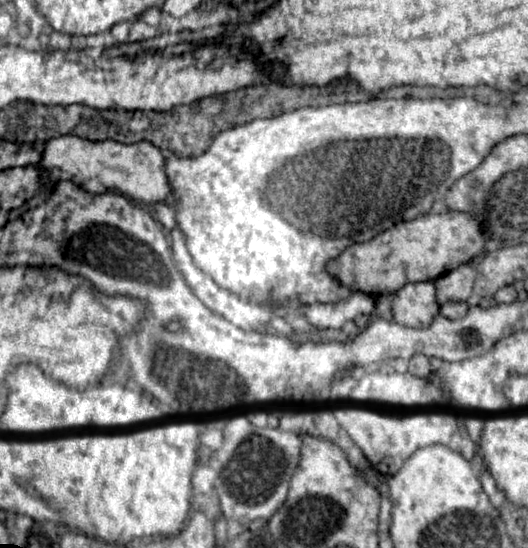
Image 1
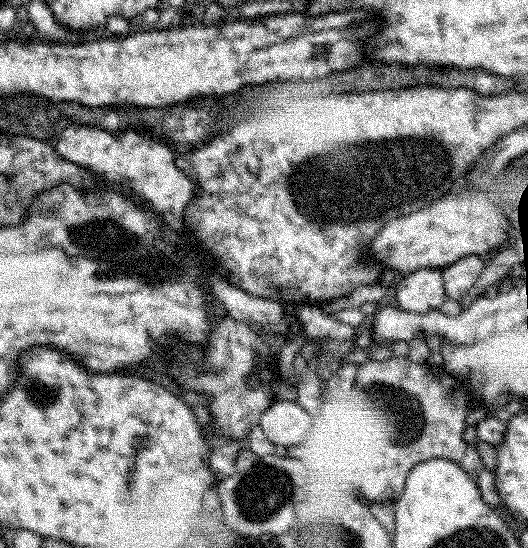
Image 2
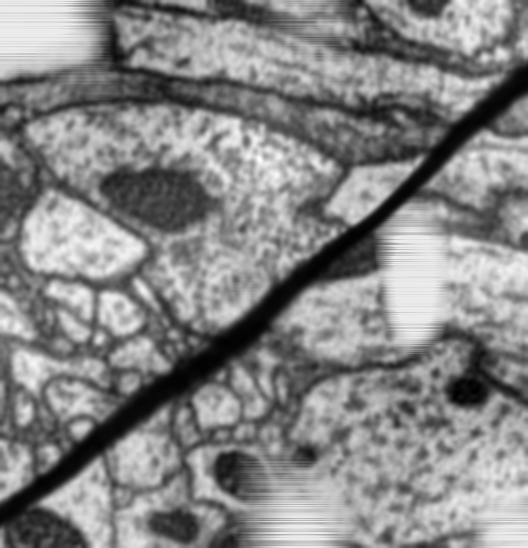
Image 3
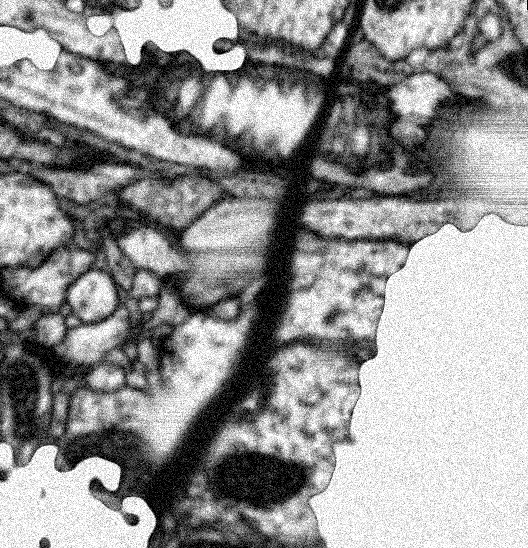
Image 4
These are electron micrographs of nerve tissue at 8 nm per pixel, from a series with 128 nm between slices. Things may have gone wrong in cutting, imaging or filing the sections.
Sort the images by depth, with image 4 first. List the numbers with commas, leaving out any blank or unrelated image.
4, 3, 2, 1

